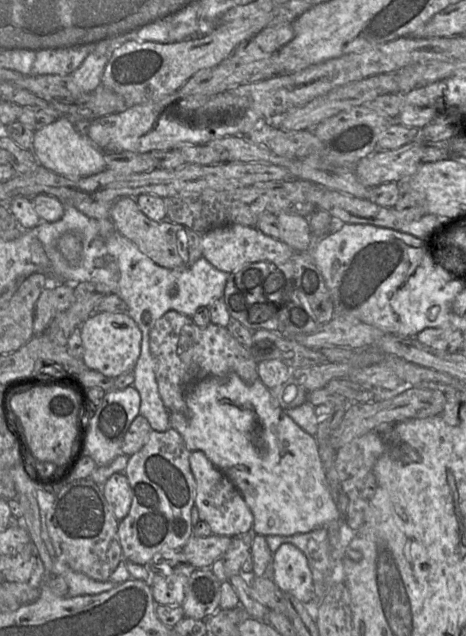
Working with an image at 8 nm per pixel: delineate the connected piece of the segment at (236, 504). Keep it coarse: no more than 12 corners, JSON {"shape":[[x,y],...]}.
{"shape":[[202,451],[189,461],[199,519],[212,534],[253,533],[239,489]]}

